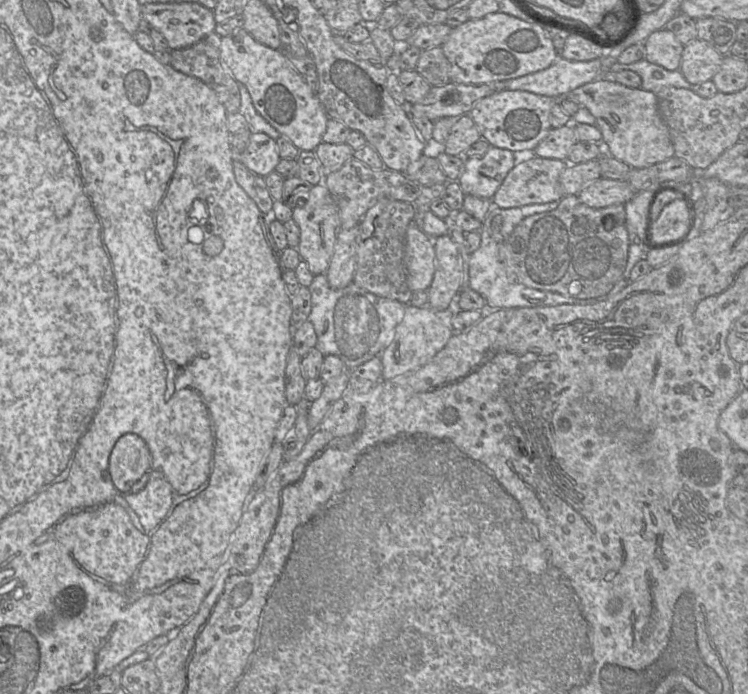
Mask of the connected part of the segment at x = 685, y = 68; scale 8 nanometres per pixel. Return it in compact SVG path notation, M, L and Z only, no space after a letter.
M695 39L684 45L679 71L692 85L700 84L714 77L724 56L708 42Z

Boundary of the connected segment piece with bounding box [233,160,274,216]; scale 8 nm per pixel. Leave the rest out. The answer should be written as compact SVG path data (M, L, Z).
M238 160L233 161L233 172L236 182L256 203L266 216L272 216L273 198L266 186L265 178L250 171Z

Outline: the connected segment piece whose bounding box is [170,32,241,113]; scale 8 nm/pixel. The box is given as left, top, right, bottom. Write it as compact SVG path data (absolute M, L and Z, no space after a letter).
M213 32L187 48L171 51L170 65L204 82L216 93L227 113L236 113L241 104L240 91L237 81L221 63L221 38Z

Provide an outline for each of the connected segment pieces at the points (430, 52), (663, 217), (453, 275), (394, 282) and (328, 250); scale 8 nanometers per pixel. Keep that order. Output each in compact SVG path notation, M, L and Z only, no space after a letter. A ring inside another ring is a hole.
M441 46L423 50L416 69L431 86L443 86L450 81L450 63Z
M675 199L666 204L648 231L648 243L652 246L665 244L680 237L686 230L688 210L685 202Z
M449 234L432 238L436 252L436 269L429 287L429 306L437 311L455 308L455 300L461 291L463 278L463 259Z
M380 199L365 213L357 237L357 268L353 279L357 286L380 297L405 305L410 303L413 291L406 280L404 252L407 228L414 222L415 211L413 203Z
M323 183L312 187L304 199L304 206L292 209L292 219L300 229L297 250L301 259L307 263L314 276L326 273L334 254L338 233L342 228L338 206Z

